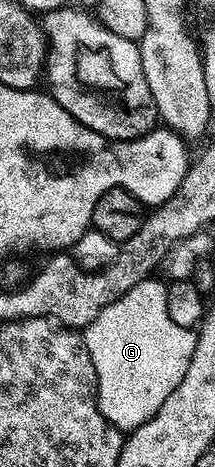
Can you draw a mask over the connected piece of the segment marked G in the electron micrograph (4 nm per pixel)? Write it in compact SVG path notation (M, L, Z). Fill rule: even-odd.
M155 279L143 280L124 296L118 296L113 303L105 306L105 310L101 310L101 314L97 314L97 318L93 318L93 322L87 325L82 333L93 358L99 409L111 424L115 420L145 422L153 418L157 410L161 410L161 402L165 402L165 398L169 398L169 394L177 390L177 382L185 378L185 370L189 370L189 362L193 358L196 333L185 326L177 326L169 318L169 312L166 310L168 285L162 279Z

